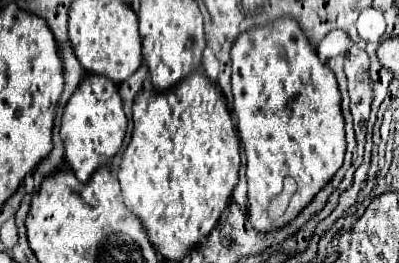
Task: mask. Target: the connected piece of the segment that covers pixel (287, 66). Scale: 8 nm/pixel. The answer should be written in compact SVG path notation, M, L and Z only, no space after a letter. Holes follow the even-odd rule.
M279 18L275 20L273 24L267 24L267 26L259 26L259 28L253 28L249 32L243 32L235 44L233 44L233 50L231 50L231 60L233 60L233 74L231 74L231 84L233 84L233 110L232 117L236 122L236 128L239 128L239 140L241 146L243 146L245 156L247 156L247 184L249 184L249 208L247 208L247 214L249 214L249 222L259 230L259 232L273 232L273 230L279 230L281 226L287 226L291 224L305 206L309 206L309 202L315 198L315 194L335 176L335 172L341 168L343 164L343 156L345 156L345 132L343 132L343 114L341 114L341 92L337 88L337 80L335 80L335 74L317 58L317 52L311 48L305 32L299 28L299 24L291 18ZM285 178L293 178L297 182L297 192L293 194L291 198L291 204L289 208L285 210L285 214L279 218L279 220L271 220L267 210L269 210L269 202L283 190Z

